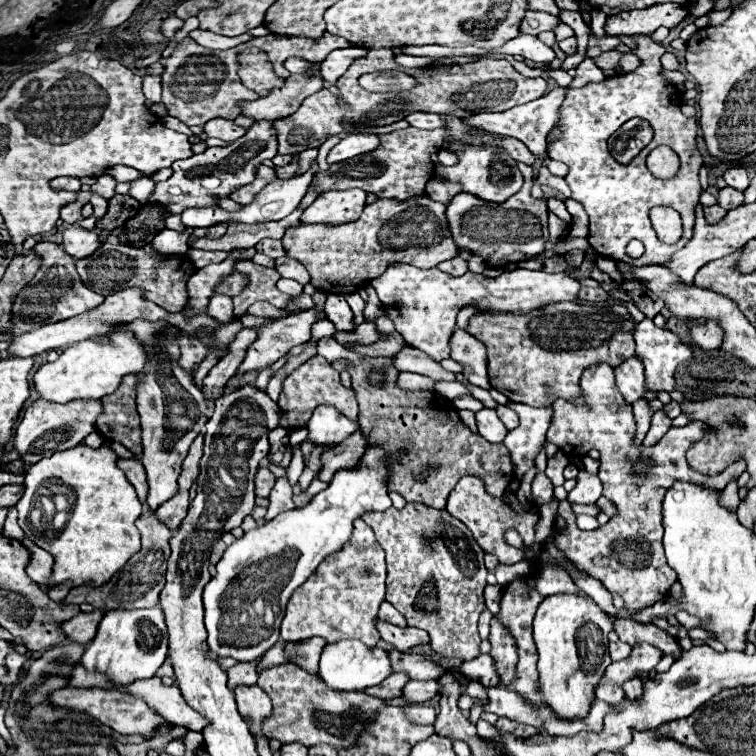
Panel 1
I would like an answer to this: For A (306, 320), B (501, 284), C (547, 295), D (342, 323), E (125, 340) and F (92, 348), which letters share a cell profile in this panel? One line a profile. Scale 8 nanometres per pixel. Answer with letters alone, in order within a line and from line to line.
A
B C
D
E F

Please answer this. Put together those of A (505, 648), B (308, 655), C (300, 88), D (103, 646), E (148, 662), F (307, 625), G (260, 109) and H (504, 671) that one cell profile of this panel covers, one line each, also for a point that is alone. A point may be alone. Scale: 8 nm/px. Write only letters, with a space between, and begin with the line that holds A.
A H
B
C G
D E
F

